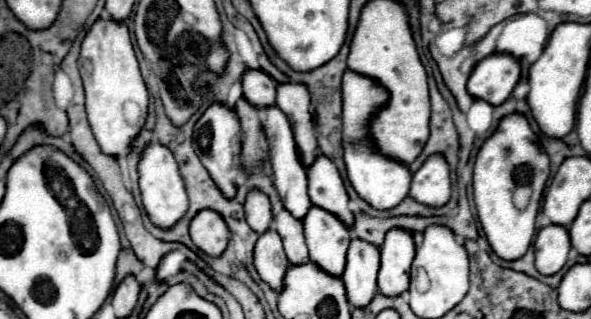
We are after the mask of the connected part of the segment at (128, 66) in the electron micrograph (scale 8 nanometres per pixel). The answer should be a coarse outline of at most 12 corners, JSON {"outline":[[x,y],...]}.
{"outline":[[98,18],[80,44],[88,122],[128,154],[148,90],[126,22]]}

